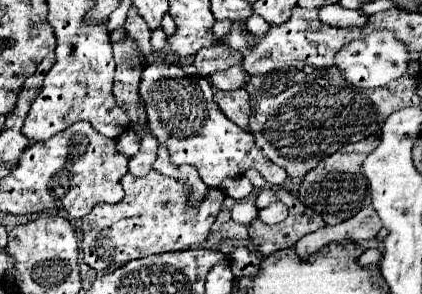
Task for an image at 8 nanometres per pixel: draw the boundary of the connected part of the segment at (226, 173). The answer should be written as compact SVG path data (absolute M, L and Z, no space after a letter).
M151 63L143 71L139 95L145 101L149 127L159 145L165 143L175 165L193 165L207 187L219 187L223 179L239 177L251 167L255 167L271 185L279 185L287 179L285 169L273 165L273 161L255 147L253 135L239 129L239 125L233 125L233 121L221 113L213 101L213 89L207 77L185 75L175 65Z

